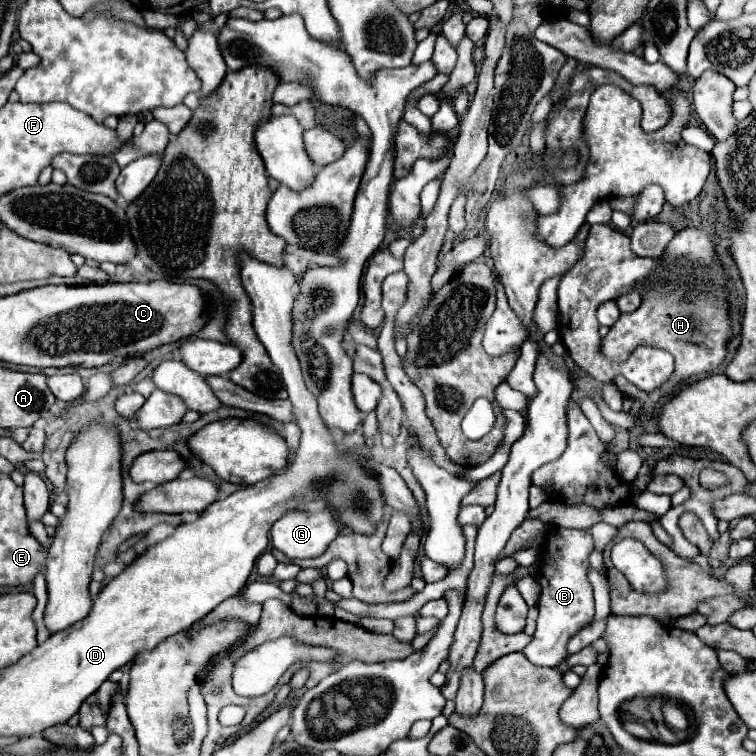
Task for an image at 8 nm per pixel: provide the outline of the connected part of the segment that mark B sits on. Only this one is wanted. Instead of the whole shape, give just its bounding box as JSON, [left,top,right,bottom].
[522,526,594,666]

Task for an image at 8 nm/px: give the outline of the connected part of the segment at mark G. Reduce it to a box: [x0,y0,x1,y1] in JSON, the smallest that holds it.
[270,510,338,558]

